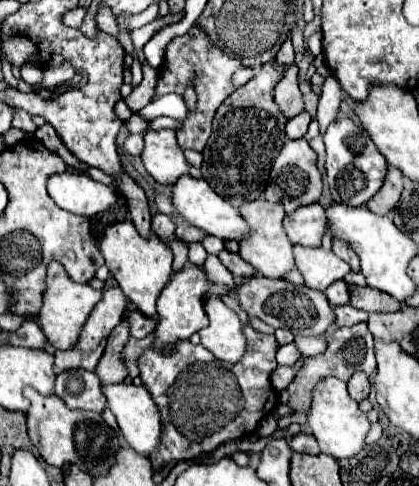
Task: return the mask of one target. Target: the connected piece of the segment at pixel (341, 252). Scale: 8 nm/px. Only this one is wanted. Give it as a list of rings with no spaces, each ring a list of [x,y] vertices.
[[[332,242],[332,250],[338,254],[338,258],[342,258],[344,262],[348,262],[350,264],[350,268],[352,268],[352,272],[360,272],[360,262],[358,262],[358,258],[356,258],[356,254],[348,248],[348,246],[344,246],[342,242]]]

